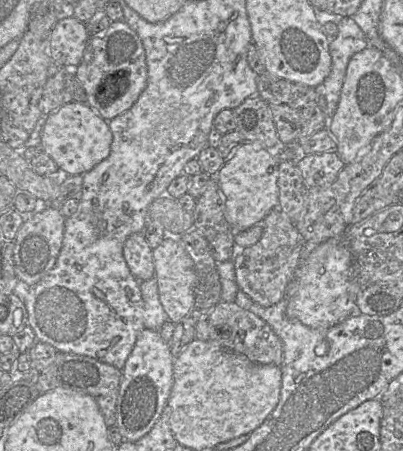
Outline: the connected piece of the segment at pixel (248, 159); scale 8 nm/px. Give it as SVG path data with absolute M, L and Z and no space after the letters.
M243 142L225 160L216 179L225 200L225 218L235 236L263 221L279 205L279 162L275 152L260 143Z

